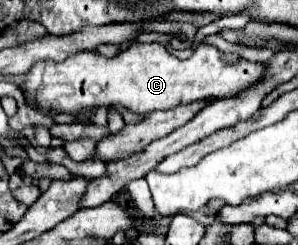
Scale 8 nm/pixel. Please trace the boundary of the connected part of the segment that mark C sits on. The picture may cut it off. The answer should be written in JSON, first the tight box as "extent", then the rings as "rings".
{"extent":[24,43,264,115],"rings":[[[162,43],[130,45],[120,55],[108,59],[100,53],[82,51],[62,63],[42,61],[36,63],[24,81],[24,97],[30,107],[46,113],[70,113],[78,115],[86,109],[122,105],[134,113],[148,115],[158,109],[172,109],[182,103],[194,103],[202,99],[222,99],[236,95],[262,81],[264,65],[240,59],[234,65],[226,65],[220,59],[220,51],[210,45],[198,45],[188,59],[178,59],[168,53]]]}

